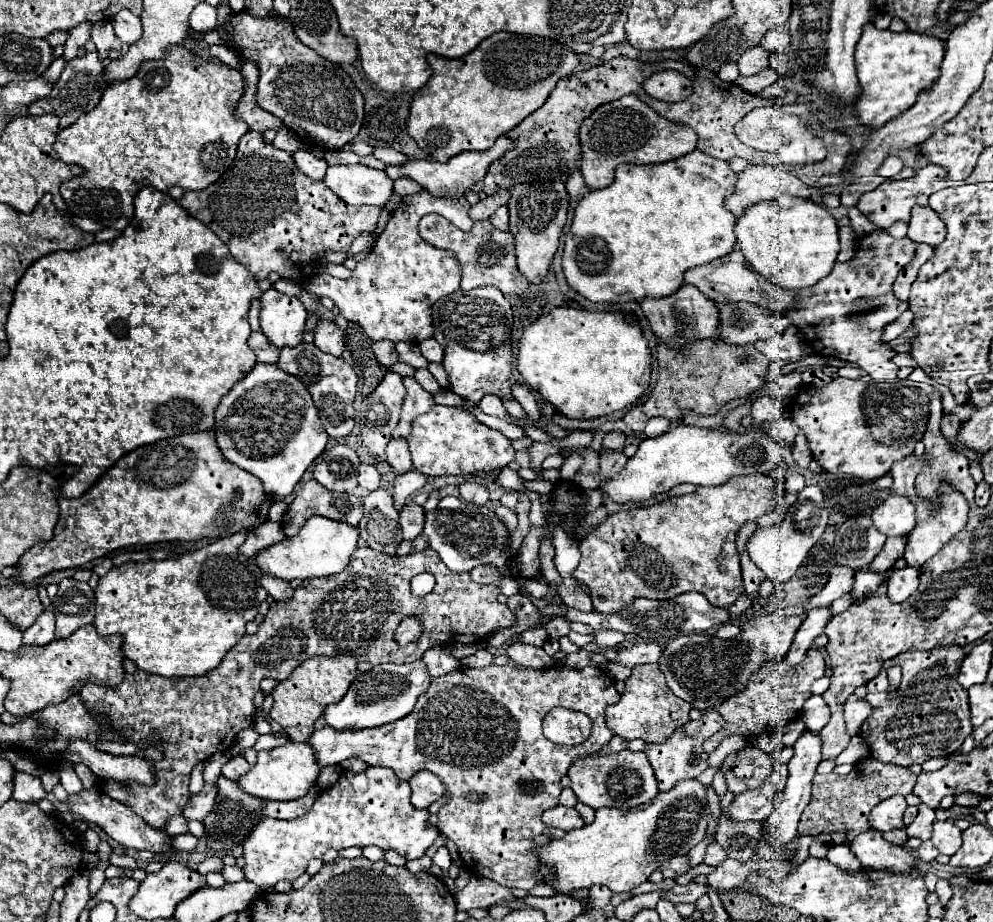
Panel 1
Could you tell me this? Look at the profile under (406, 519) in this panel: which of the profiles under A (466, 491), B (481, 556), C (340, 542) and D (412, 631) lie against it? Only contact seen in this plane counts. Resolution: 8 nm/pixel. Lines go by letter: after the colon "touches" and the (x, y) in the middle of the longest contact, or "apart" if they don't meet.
A: apart
B: touches (423, 523)
C: apart
D: apart

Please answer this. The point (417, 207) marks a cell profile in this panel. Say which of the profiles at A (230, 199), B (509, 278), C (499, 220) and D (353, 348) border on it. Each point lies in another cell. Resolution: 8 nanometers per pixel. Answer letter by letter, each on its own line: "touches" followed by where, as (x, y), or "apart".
A: touches (310, 278)
B: touches (445, 248)
C: apart
D: touches (362, 329)

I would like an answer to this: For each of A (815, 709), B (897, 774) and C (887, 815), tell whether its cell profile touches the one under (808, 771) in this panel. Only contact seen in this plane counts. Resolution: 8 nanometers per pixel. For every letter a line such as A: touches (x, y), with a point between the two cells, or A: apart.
A: touches (812, 732)
B: touches (807, 804)
C: apart

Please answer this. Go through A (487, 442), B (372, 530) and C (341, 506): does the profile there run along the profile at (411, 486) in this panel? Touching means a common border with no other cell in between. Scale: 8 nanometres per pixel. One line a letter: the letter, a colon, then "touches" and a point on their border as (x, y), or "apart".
A: touches (419, 472)
B: touches (393, 503)
C: apart

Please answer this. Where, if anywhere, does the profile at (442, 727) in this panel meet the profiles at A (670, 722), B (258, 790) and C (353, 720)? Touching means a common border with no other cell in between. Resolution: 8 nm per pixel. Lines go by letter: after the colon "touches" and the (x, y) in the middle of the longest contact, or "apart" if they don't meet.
A: touches (604, 715)
B: touches (313, 754)
C: touches (382, 724)

